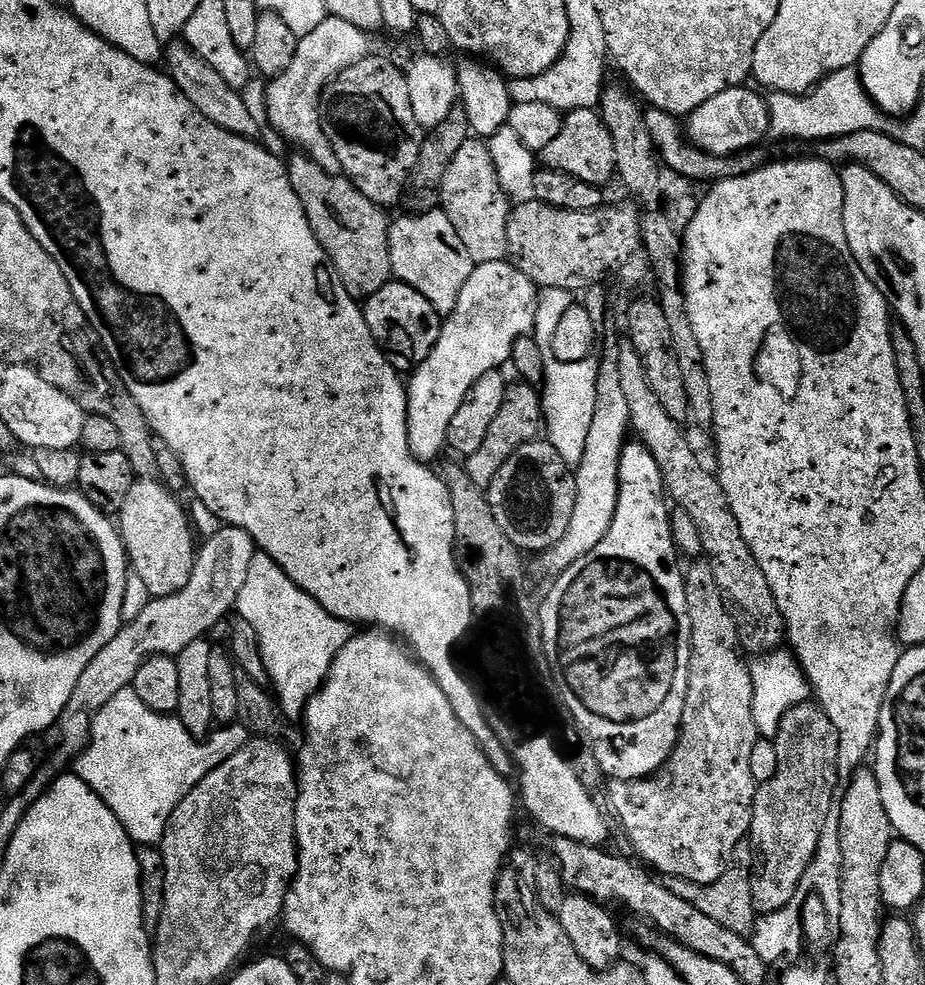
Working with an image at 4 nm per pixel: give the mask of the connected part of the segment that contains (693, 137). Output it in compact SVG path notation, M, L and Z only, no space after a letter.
M741 86L722 90L710 102L702 102L686 120L686 134L695 147L712 156L734 156L743 154L761 143L760 139L769 135L772 123L768 114L767 99L759 91L751 92L751 87Z

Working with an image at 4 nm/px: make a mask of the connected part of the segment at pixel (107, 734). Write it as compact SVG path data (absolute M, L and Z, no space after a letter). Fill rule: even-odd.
M125 690L114 694L106 706L92 719L92 737L85 751L81 752L74 761L74 774L82 778L82 782L92 785L94 794L102 798L102 802L112 804L114 798L100 784L109 784L112 788L120 788L123 784L136 784L142 791L148 792L152 787L168 788L169 809L177 808L226 758L238 754L241 741L215 740L215 735L209 734L203 738L197 738L182 726L178 718L167 721L168 728L156 729L157 715L146 702L136 699L136 693ZM140 716L140 728L135 720ZM160 748L168 748L168 752L160 752Z

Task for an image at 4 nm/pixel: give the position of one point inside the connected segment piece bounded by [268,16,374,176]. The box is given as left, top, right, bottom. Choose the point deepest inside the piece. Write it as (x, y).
(294, 97)

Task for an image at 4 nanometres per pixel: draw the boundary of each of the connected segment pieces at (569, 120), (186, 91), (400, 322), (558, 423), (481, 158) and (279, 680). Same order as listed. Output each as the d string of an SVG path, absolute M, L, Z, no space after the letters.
M595 108L569 111L564 116L562 130L558 130L558 138L554 138L554 142L543 148L538 156L543 167L570 174L587 184L605 186L617 175L614 138L610 138L610 130L606 130L603 116Z
M175 40L167 45L164 52L165 62L168 66L168 68L166 67L168 75L182 94L186 95L187 101L203 117L209 118L210 122L222 126L227 132L236 136L244 136L248 139L259 137L260 126L253 112L242 98L243 95L239 91L233 90L228 82L197 55L185 41Z
M389 282L378 290L370 299L363 301L364 317L378 342L378 346L384 351L384 356L397 370L414 370L434 350L434 346L440 337L440 325L442 317L410 286L399 282Z
M589 358L582 362L563 364L549 359L544 365L544 382L542 385L542 403L544 406L544 424L546 425L546 439L548 443L562 454L562 462L575 470L582 462L582 454L586 454L586 438L590 435L590 422L594 422L594 406L596 405L596 387L600 365L595 359Z
M470 138L450 162L440 187L441 211L454 225L465 243L473 265L496 262L507 257L506 226L512 209L511 201L501 188L487 145L478 138Z
M257 551L242 594L238 594L235 611L258 633L262 658L266 662L271 691L280 703L286 719L300 722L310 698L319 692L332 669L334 658L354 634L353 625L330 615L306 590L299 588L270 558L270 554Z

